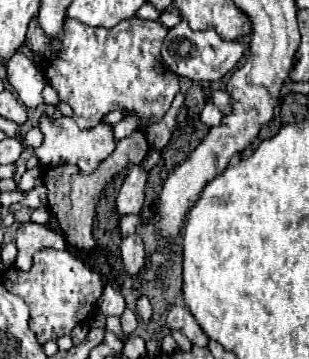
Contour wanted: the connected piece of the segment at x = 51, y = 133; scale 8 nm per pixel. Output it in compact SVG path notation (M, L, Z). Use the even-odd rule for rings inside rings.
M42 116L38 126L44 134L42 146L36 150L36 156L38 156L42 168L54 168L54 166L62 166L62 164L76 164L82 172L90 174L116 148L116 140L114 140L114 134L112 134L112 124L106 124L106 122L100 122L98 126L88 128L88 130L80 130L78 124L72 118L52 120L50 116Z

